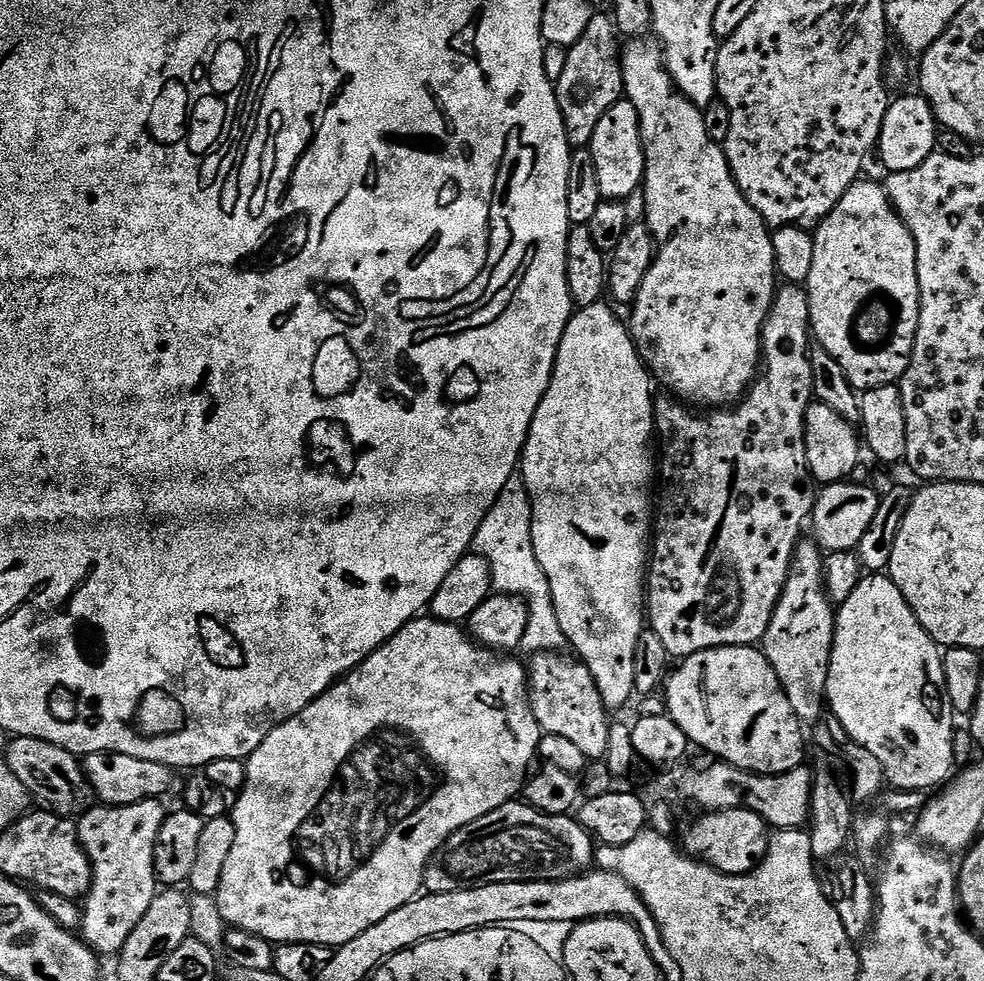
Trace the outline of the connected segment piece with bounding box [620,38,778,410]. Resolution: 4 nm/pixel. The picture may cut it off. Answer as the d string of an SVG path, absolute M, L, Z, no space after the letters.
M632 38L629 44L625 43L620 57L620 73L624 79L623 95L638 112L640 123L640 138L644 147L644 183L642 189L645 194L645 210L643 223L648 225L648 233L656 241L656 256L652 259L650 270L646 278L642 278L642 286L636 295L636 301L630 306L632 320L630 319L630 331L632 339L636 342L636 348L640 351L640 358L648 366L649 373L657 381L665 384L671 395L687 402L689 405L709 404L712 410L719 410L725 406L735 405L744 399L749 388L757 379L762 368L762 333L764 323L768 320L768 311L772 308L772 301L776 299L778 291L778 273L774 262L774 246L772 245L772 232L767 224L750 206L750 202L742 194L742 190L736 184L732 176L732 168L728 164L728 156L723 147L706 134L706 122L702 108L690 101L676 88L675 82L668 73L664 60L664 49L659 39L640 40L644 38Z

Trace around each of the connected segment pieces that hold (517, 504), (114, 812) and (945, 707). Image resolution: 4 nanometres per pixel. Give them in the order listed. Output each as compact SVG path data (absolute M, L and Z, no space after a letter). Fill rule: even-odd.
M519 475L512 476L506 486L502 486L502 494L490 506L486 518L478 526L472 539L471 551L481 556L490 566L493 593L501 592L511 596L521 596L528 604L530 620L526 622L526 634L522 634L519 651L535 654L538 652L564 652L569 647L566 634L562 634L562 626L558 626L558 614L554 610L554 598L550 594L550 582L546 582L546 574L538 562L538 554L534 554L534 538L532 537L532 500L528 496L528 488Z
M154 799L117 808L92 806L76 824L80 846L92 864L92 889L82 900L84 917L78 932L84 943L101 957L115 957L120 953L126 938L130 938L134 926L142 922L156 897L154 846L166 815L166 808L160 804L163 803L159 799Z
M887 574L865 575L854 594L839 605L828 667L826 704L831 715L842 722L849 739L876 761L883 779L887 783L889 780L893 789L935 789L953 775L954 709L946 690L942 649L920 625L914 610L910 610L906 598L902 598L902 590L894 586Z

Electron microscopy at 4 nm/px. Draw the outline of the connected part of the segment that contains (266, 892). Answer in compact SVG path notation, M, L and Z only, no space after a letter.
M417 618L411 620L406 626L402 626L402 630L398 630L398 634L394 634L394 638L390 638L382 647L374 650L374 654L366 657L353 672L349 672L347 676L337 680L336 683L321 694L319 698L314 702L310 702L310 706L306 706L306 710L294 714L294 718L290 718L286 723L276 725L275 730L264 739L262 746L258 746L258 750L254 750L252 755L248 757L246 761L246 771L244 773L244 782L238 792L240 797L237 798L236 805L230 808L232 829L236 832L234 834L234 846L230 846L230 854L226 858L226 866L222 870L222 882L218 886L215 895L216 901L218 902L218 910L222 914L225 925L240 928L242 931L249 931L250 934L260 935L276 946L281 944L327 944L329 948L335 950L339 948L340 945L350 942L354 938L358 938L358 934L362 934L362 930L370 930L370 926L382 922L382 918L386 918L386 914L394 914L394 910L398 910L398 906L406 906L406 902L410 902L421 895L424 887L424 871L427 870L428 864L432 860L432 855L435 854L459 828L466 826L470 822L474 822L478 818L482 818L486 814L490 814L494 810L498 810L498 806L509 803L509 801L515 797L512 795L514 795L515 792L517 795L517 792L521 789L521 781L525 779L526 773L533 767L532 759L534 761L537 759L540 750L540 737L542 735L538 722L532 713L530 702L528 701L528 674L525 665L523 663L519 664L516 660L512 660L516 658L505 658L503 655L481 646L477 641L473 640L471 635L459 624L447 624L435 618L424 619L425 618Z

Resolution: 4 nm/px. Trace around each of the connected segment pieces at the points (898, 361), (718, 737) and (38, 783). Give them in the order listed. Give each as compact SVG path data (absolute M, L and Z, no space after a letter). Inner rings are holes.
M861 178L842 194L838 206L830 210L830 214L825 220L820 221L814 229L814 266L810 270L810 278L806 285L808 293L808 309L810 310L810 332L815 343L821 348L825 348L836 361L838 366L846 374L846 378L857 390L867 390L896 384L910 366L910 358L914 350L914 342L918 334L918 318L920 317L920 283L918 282L918 270L916 269L916 243L912 237L912 232L904 224L904 219L896 212L892 200L888 196L887 187L883 183L875 184L872 180Z
M756 646L743 648L711 648L687 657L686 664L692 668L701 668L701 672L684 672L681 676L669 675L666 680L667 711L672 720L682 726L693 745L705 748L717 761L733 764L747 772L761 772L764 776L773 776L779 772L788 772L799 767L800 751L806 744L800 719L790 706L790 698L778 682L778 674L770 666L763 651Z
M17 736L9 741L6 745L8 769L14 778L18 778L25 793L40 803L37 805L41 809L55 812L57 816L72 818L89 807L90 789L81 761L74 753L62 750L62 746L54 746L54 742L46 742L42 738Z

